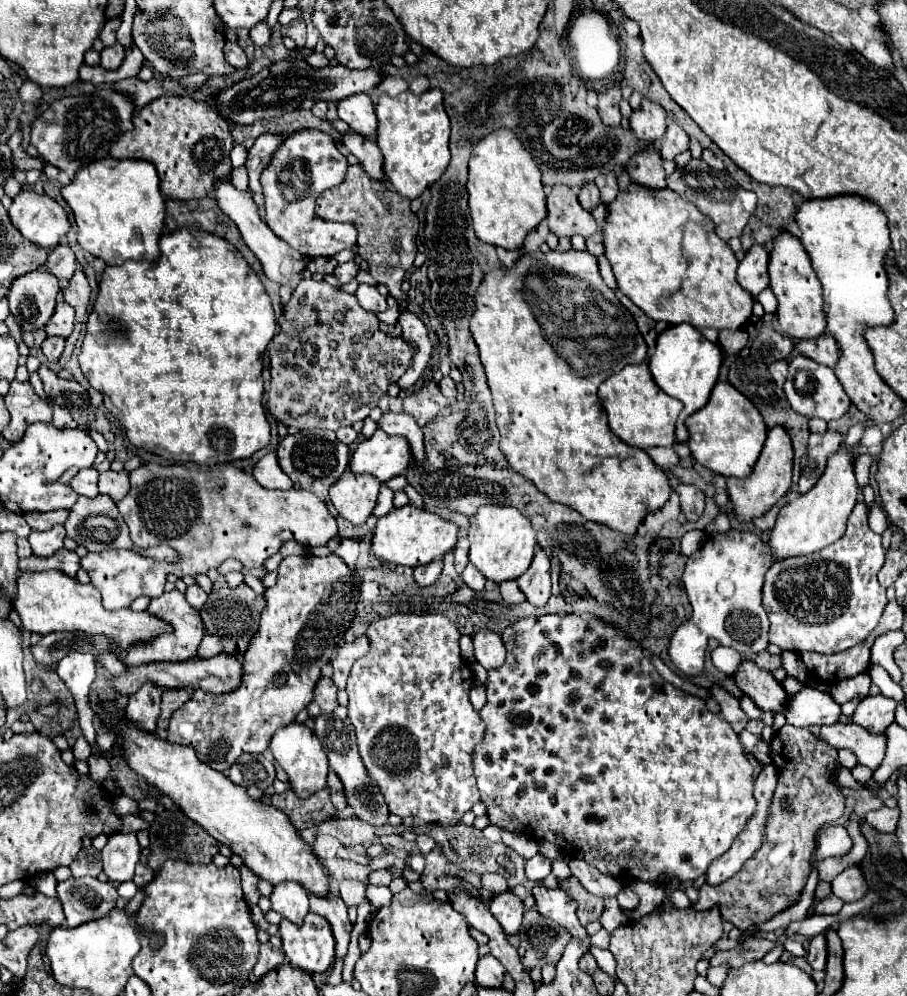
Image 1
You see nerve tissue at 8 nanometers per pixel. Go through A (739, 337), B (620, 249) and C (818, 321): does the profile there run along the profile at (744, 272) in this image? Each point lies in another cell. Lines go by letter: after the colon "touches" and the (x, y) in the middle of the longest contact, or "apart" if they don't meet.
A: apart
B: touches (739, 282)
C: touches (767, 267)

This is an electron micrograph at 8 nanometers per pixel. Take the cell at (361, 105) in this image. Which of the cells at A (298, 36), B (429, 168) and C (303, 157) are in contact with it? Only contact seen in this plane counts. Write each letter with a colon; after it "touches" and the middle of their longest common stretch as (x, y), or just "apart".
A: apart
B: touches (377, 120)
C: apart

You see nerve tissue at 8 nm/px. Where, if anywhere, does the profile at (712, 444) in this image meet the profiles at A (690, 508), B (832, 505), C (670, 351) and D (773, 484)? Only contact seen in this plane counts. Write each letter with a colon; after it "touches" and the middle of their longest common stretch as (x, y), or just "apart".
A: apart
B: apart
C: touches (697, 410)
D: touches (755, 462)

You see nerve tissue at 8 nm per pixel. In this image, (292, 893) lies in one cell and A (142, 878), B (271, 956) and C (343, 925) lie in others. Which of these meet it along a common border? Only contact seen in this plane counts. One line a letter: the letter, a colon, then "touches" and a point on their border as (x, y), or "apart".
A: apart
B: apart
C: touches (308, 902)

